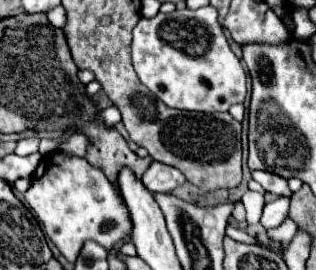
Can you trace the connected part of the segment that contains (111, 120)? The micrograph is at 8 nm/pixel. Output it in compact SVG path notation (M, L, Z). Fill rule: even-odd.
M110 106L110 108L104 108L102 112L100 112L100 118L98 118L100 122L104 122L106 126L116 126L118 122L120 122L120 112L118 112L118 108L116 106Z

